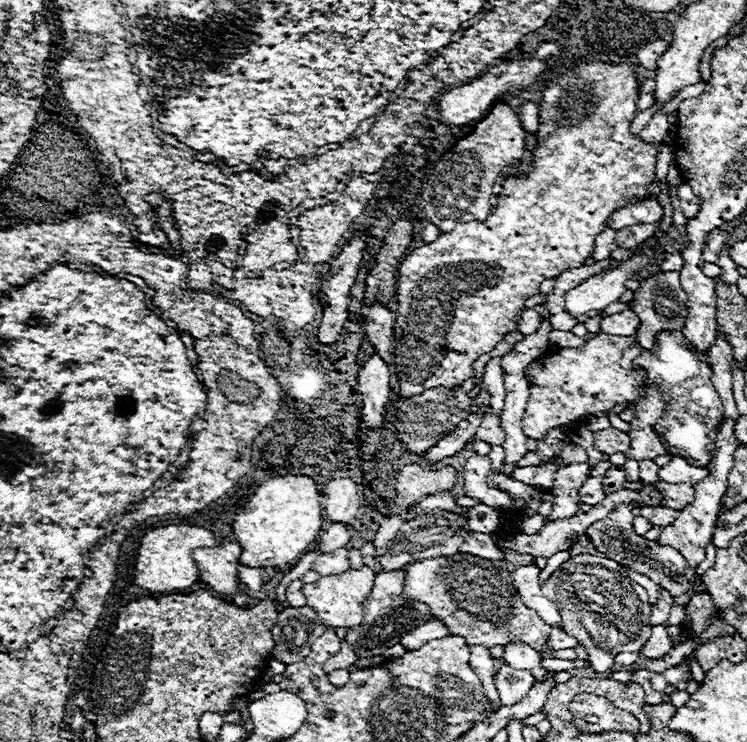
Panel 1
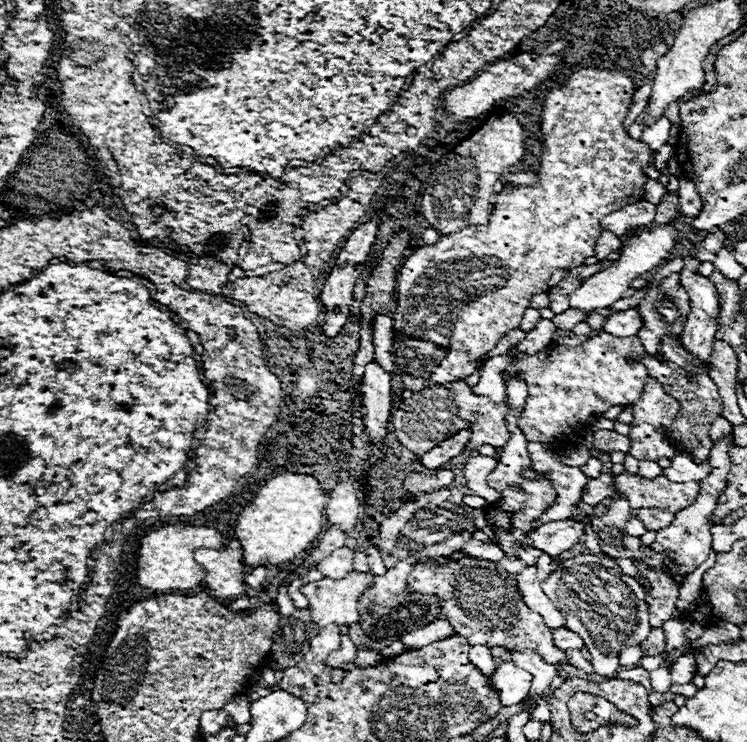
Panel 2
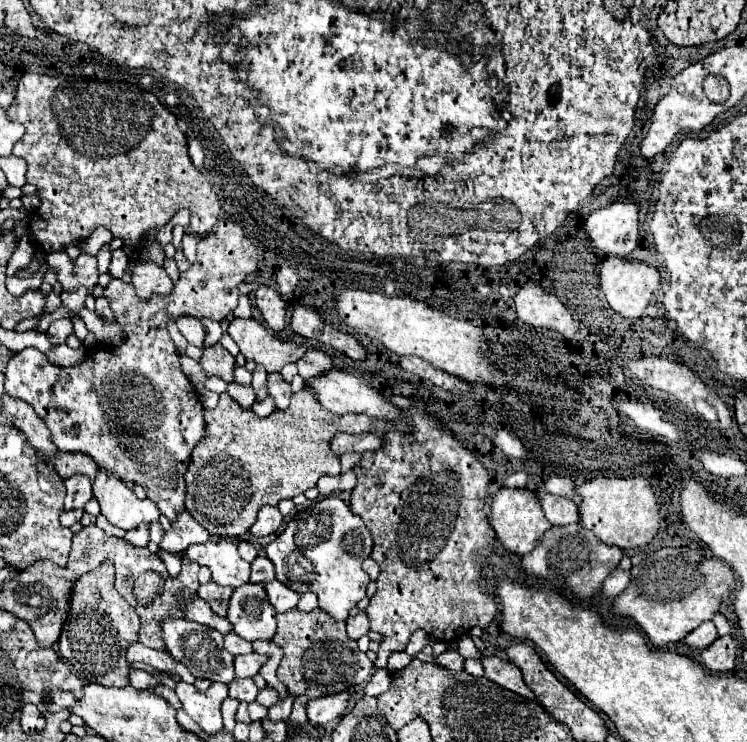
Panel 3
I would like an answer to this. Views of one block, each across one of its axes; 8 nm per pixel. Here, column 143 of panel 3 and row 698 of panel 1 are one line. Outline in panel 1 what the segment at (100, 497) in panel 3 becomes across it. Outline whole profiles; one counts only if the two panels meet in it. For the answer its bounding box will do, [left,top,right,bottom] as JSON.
[494,666,534,706]

